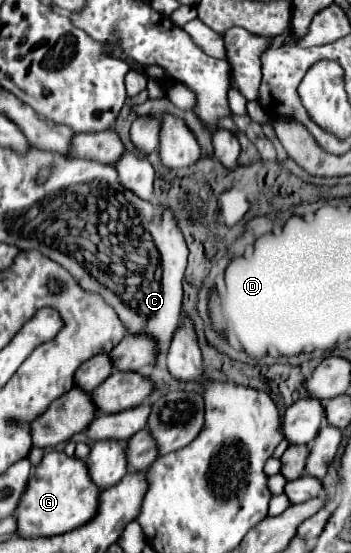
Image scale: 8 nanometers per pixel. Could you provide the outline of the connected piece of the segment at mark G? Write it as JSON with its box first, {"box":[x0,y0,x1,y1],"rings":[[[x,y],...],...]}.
{"box":[19,453,101,537],"rings":[[[45,453],[41,465],[35,469],[27,491],[23,495],[23,505],[19,509],[19,535],[21,537],[51,537],[77,527],[87,525],[99,511],[101,489],[93,483],[85,461],[77,457],[67,457],[65,453]]]}

